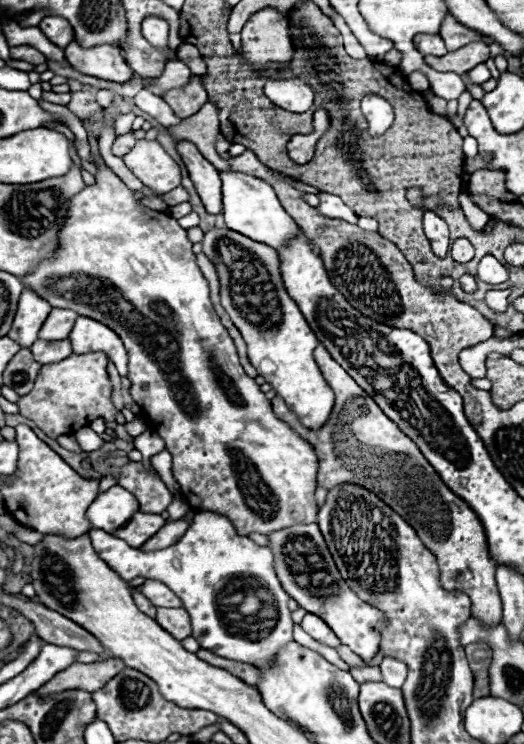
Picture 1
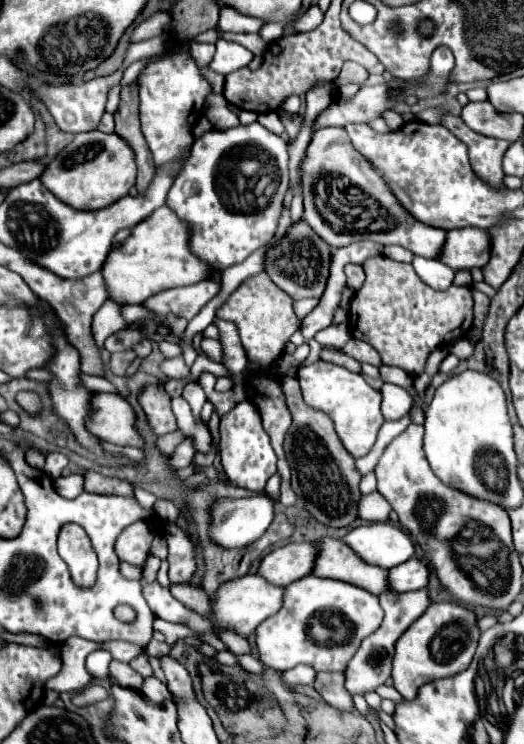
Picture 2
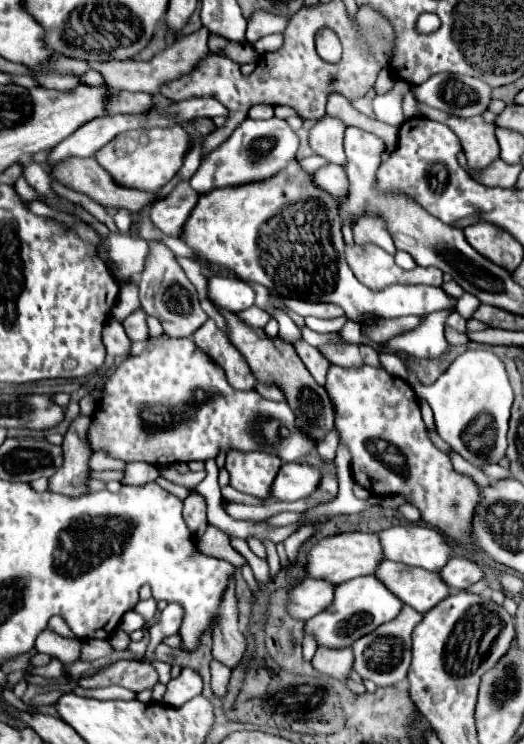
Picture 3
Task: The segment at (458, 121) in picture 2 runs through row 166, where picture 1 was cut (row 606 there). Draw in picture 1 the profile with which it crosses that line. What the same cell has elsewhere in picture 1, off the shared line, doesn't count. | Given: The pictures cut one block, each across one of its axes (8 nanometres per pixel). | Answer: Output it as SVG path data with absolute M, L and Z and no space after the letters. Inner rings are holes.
M322 344L314 350L314 360L320 366L328 386L336 394L334 410L330 414L330 420L322 426L322 430L312 431L306 428L279 396L276 395L271 400L271 404L276 416L287 422L297 434L316 449L319 462L317 486L330 490L336 484L352 482L352 484L360 484L360 486L372 490L374 494L378 494L394 512L398 512L418 532L424 546L438 558L442 586L446 590L466 592L472 600L472 616L482 620L486 626L498 624L502 618L502 602L500 602L500 594L496 588L496 566L494 566L494 560L490 560L486 532L484 532L480 518L474 514L474 510L470 510L470 506L466 506L466 502L462 502L462 498L454 496L454 492L442 482L442 478L438 478L438 474L430 466L430 462L426 462L426 458L418 450L418 446L406 434L402 434L402 430L398 430L398 426L394 426L394 422L390 422L390 418L386 418L386 414L382 414L378 404L346 374L346 370L342 370L342 366L338 366L338 362L334 362L334 358L328 354L328 350Z

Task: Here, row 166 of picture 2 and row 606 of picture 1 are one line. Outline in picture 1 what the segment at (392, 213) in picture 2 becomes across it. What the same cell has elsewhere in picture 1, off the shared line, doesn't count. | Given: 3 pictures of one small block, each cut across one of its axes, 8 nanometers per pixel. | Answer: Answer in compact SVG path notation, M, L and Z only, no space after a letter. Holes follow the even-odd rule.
M302 524L268 534L270 550L274 552L276 574L284 590L310 614L320 616L354 654L364 662L370 662L378 654L380 628L386 626L386 616L368 602L360 600L338 574L338 568L326 548L326 542L318 530L318 524Z

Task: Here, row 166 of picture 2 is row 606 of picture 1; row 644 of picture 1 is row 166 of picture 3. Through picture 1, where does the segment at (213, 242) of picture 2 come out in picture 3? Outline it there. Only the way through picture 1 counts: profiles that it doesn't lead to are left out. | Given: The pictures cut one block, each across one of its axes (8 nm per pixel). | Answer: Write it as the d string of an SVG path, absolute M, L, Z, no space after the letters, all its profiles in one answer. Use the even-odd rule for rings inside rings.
M276 116L268 118L268 120L246 118L234 130L234 134L222 144L222 148L214 150L212 154L206 156L206 160L202 160L198 172L190 180L190 186L196 192L206 194L216 188L240 186L246 182L270 178L276 172L280 172L284 166L288 166L288 162L296 156L298 144L300 144L300 140L298 140L296 132L292 132L292 128L288 126L286 120L280 120Z

